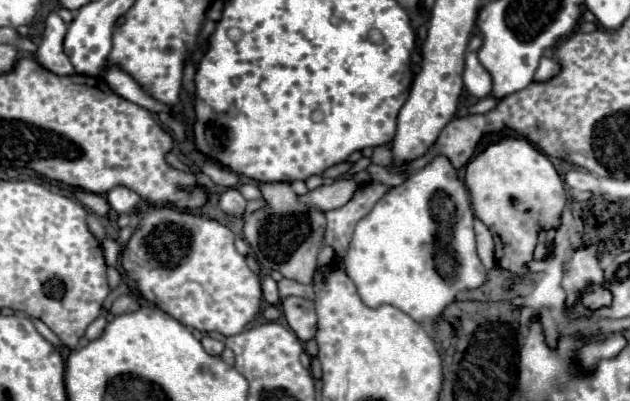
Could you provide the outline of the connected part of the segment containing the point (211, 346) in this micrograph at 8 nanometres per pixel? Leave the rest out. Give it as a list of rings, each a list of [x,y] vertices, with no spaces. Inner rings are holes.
[[[204,335],[204,337],[202,337],[202,345],[204,345],[204,349],[206,349],[210,355],[220,355],[220,353],[224,351],[224,343],[222,343],[220,339],[210,337],[210,335]]]

